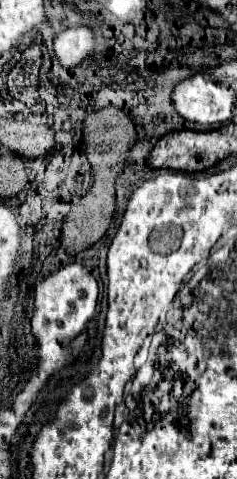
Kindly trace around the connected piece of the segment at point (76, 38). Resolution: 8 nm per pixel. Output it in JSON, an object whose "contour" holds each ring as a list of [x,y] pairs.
{"contour":[[[87,25],[67,27],[53,37],[53,53],[61,67],[73,69],[87,61],[95,51],[95,33]]]}

